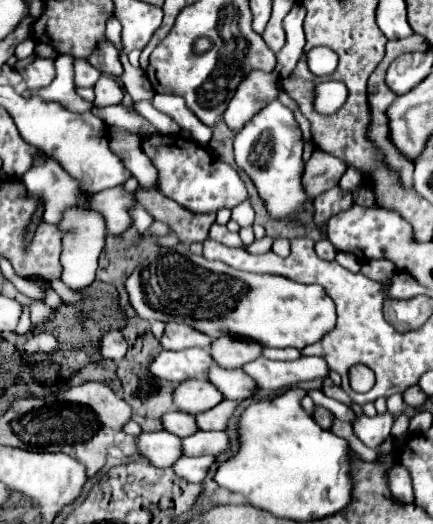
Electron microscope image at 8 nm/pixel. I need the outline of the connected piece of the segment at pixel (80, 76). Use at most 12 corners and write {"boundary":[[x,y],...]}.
{"boundary":[[74,60],[76,88],[92,88],[100,72],[86,60]]}

